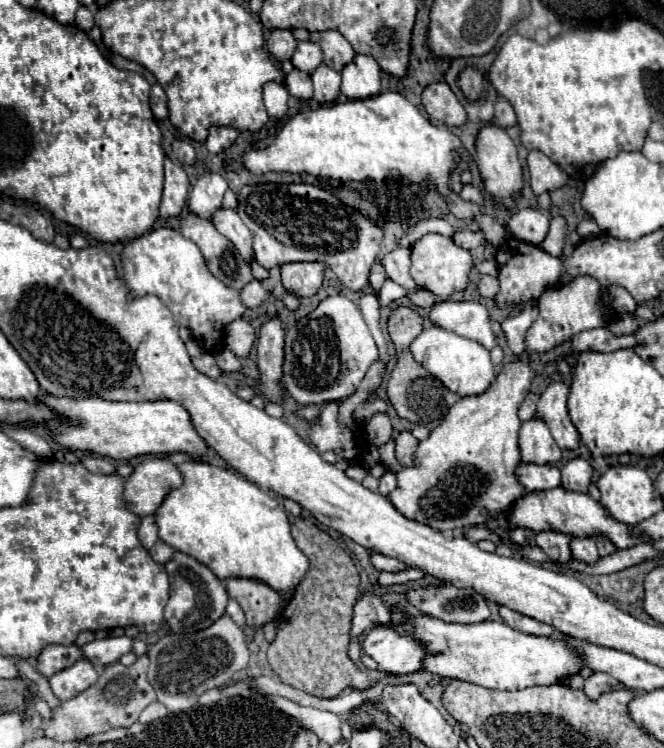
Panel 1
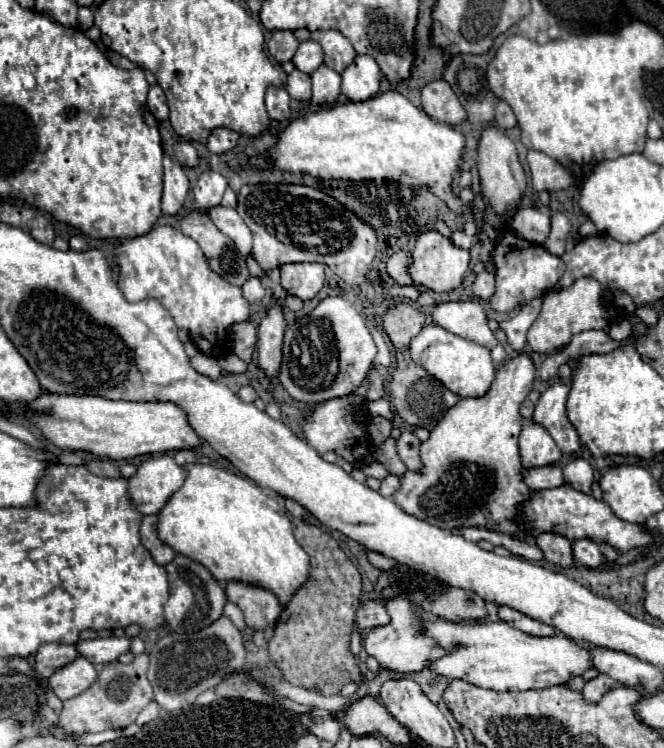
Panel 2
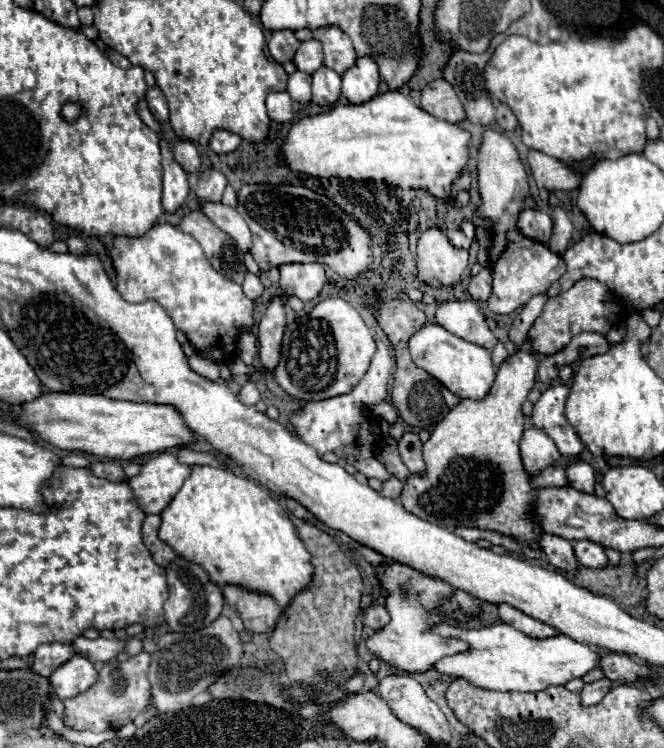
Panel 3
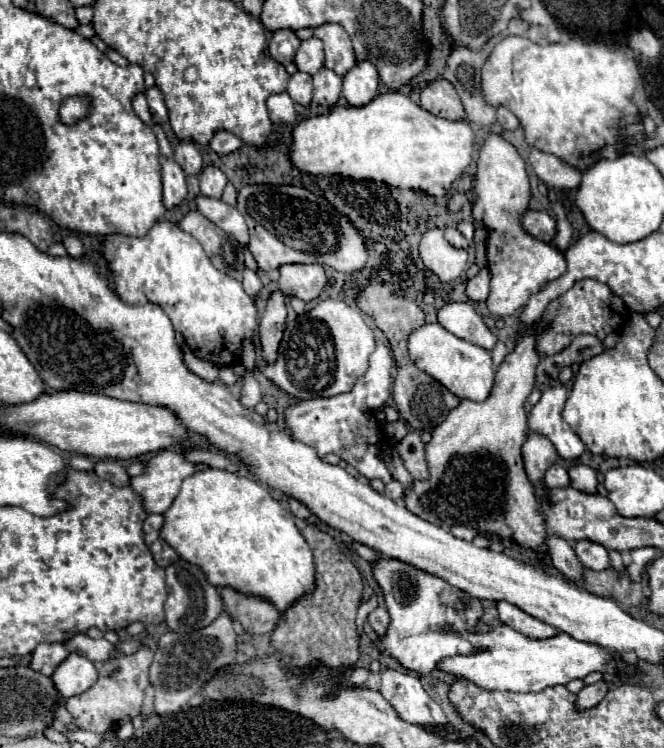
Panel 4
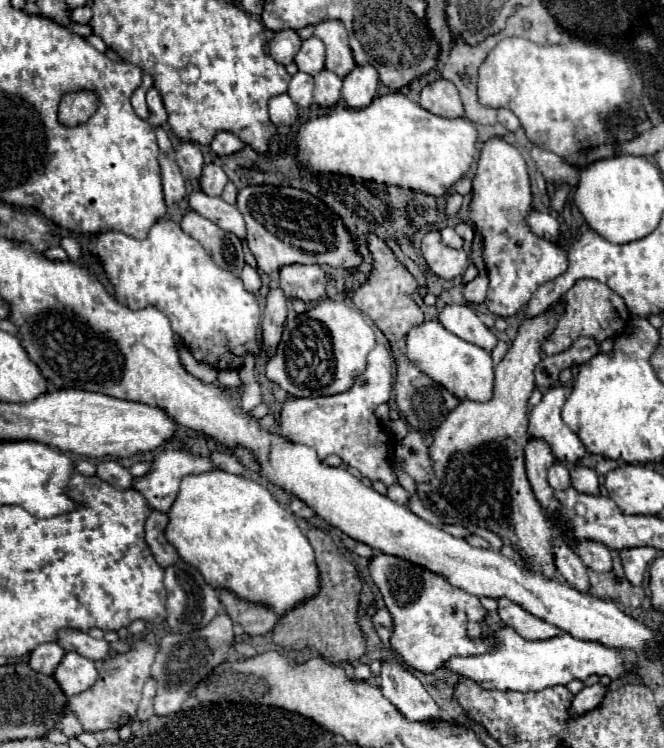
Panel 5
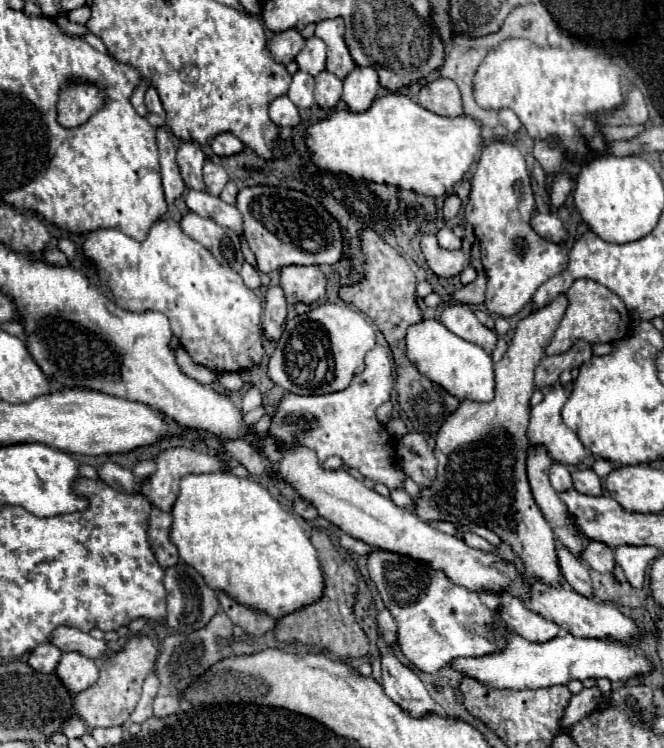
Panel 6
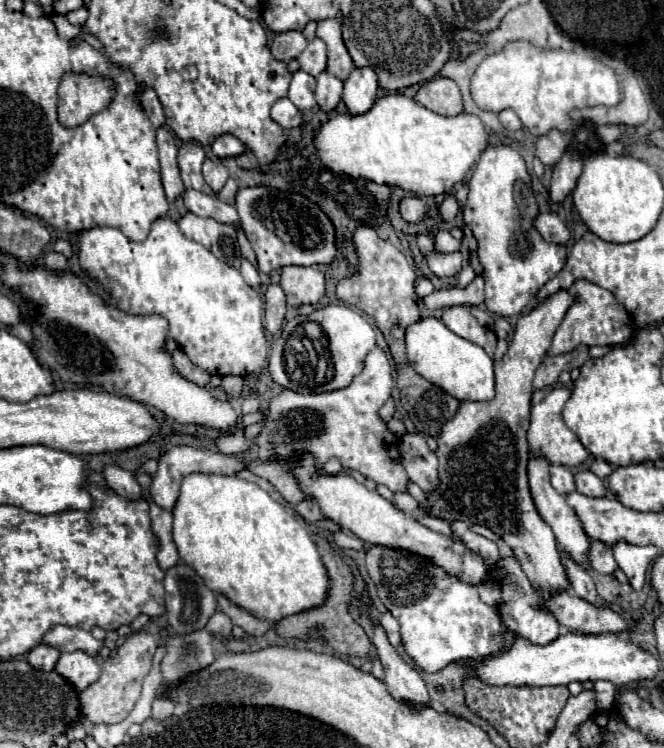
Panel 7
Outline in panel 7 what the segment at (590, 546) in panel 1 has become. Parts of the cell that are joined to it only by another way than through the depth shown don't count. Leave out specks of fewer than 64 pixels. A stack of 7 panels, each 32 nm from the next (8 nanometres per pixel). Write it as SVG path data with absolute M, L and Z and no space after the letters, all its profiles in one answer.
M594 542L592 548L590 548L590 556L592 556L592 568L600 574L614 574L614 570L618 568L614 556L612 556L612 550L604 544L604 542Z

